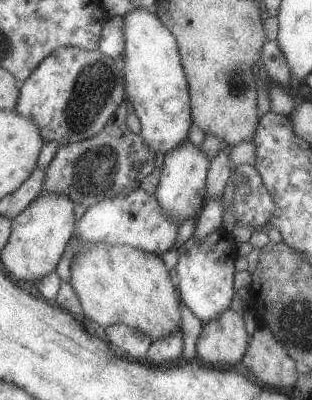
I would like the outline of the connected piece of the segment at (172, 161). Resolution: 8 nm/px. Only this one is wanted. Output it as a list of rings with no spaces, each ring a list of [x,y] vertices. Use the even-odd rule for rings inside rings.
[[[189,139],[165,154],[156,197],[166,213],[179,224],[186,218],[201,218],[200,210],[207,199],[206,178],[209,165],[208,154]]]

